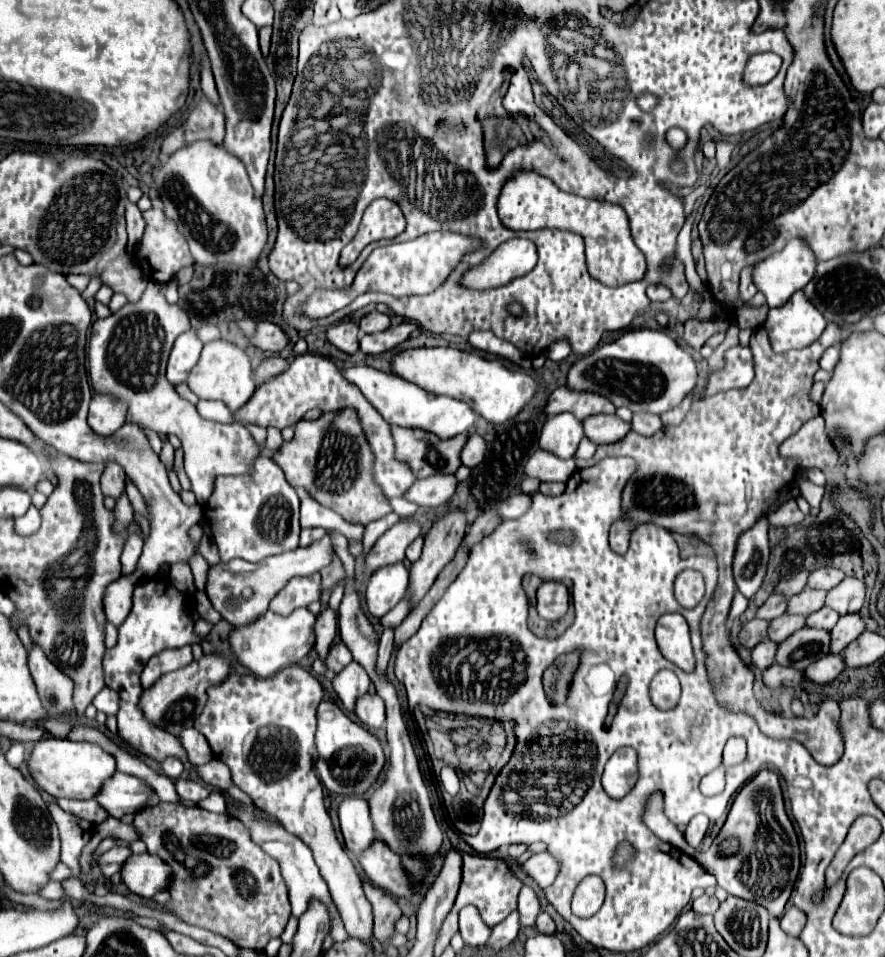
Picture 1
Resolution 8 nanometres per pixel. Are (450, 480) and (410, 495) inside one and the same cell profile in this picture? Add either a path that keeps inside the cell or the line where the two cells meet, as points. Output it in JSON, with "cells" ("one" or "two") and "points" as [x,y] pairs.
{"cells":"one","points":[[444,483]]}

